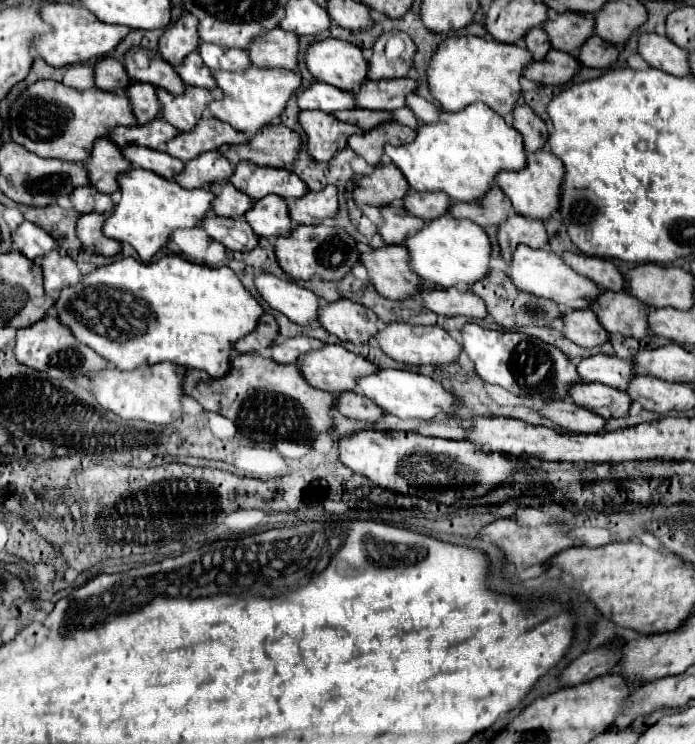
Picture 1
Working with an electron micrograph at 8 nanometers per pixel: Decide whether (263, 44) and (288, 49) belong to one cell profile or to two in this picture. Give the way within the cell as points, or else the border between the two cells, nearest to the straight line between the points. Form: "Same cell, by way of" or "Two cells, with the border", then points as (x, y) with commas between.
Same cell, by way of (289, 54)

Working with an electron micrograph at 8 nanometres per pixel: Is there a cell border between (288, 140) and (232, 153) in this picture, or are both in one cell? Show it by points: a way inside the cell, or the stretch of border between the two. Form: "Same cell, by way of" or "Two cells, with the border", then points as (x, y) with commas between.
Same cell, by way of (265, 157), (232, 150)

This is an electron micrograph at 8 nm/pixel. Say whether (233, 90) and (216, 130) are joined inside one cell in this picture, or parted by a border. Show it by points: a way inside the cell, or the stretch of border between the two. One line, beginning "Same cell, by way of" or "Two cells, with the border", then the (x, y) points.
Two cells, with the border (208, 115), (229, 123), (236, 131), (245, 133), (247, 138), (249, 138)

